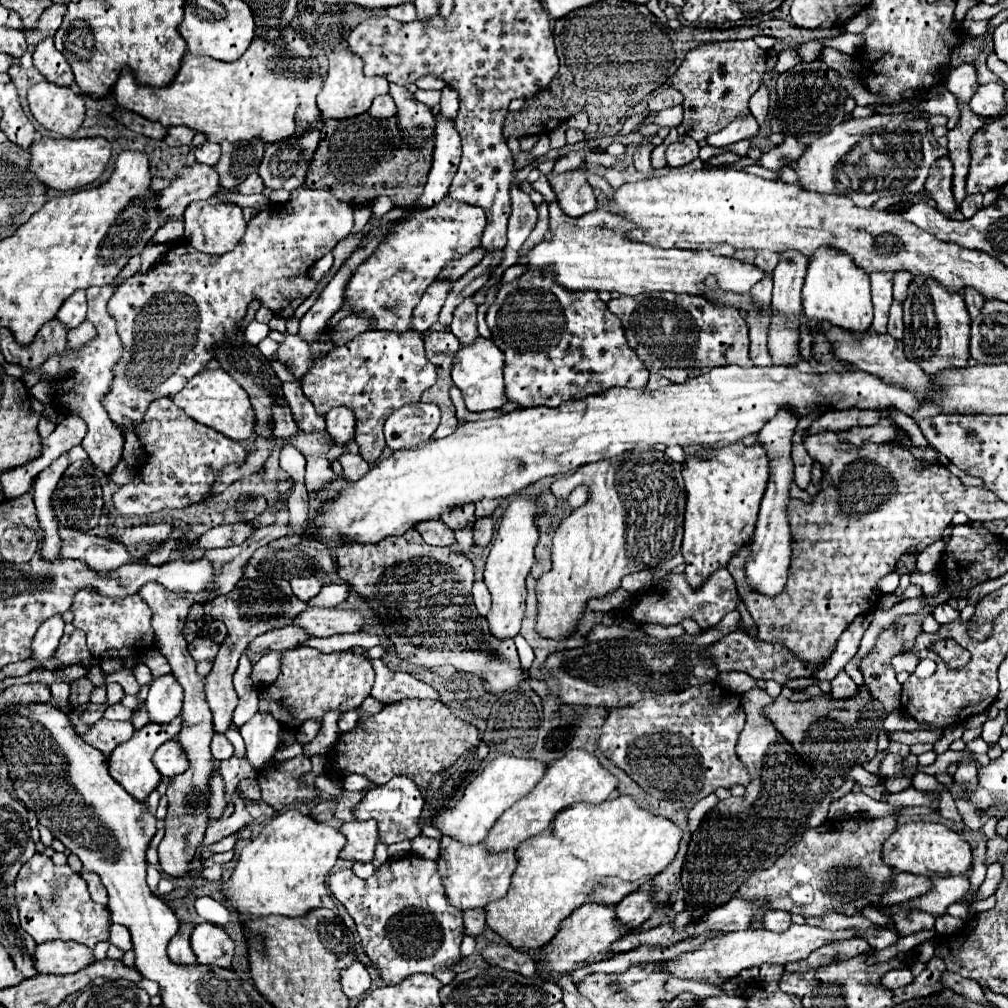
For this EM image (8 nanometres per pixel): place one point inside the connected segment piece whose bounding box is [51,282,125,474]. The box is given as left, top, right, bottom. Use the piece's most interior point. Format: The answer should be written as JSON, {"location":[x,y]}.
{"location":[86,373]}

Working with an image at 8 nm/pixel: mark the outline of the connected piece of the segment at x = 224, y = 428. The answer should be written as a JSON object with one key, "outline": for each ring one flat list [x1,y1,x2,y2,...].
{"outline":[[201,370,195,374,181,392,171,396,171,400,193,420,225,434,233,440,247,440,255,428,255,414,249,404,245,390,225,372,225,370]]}

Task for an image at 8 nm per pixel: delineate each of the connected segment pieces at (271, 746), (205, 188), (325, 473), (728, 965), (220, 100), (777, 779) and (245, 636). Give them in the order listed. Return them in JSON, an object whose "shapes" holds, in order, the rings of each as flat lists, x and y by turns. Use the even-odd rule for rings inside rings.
{"shapes":[[[255,714,247,724,239,728,245,746,247,746,247,762,255,770,263,770,275,762,275,752,279,748,279,734,281,724,269,714]],[[193,164,183,168,175,182,171,182,159,196,161,200,161,224,167,222,171,216,181,218,185,212,185,206,193,200,205,200,213,194,221,192,219,186,219,174,213,166,205,164]],[[299,432,293,436,293,446,297,446,301,450,301,454,307,460,307,490,319,490,321,486,325,486,327,482,335,480,335,472,331,470,331,462,327,458,327,452,335,446,333,438,329,434,305,434]],[[791,924,791,928,781,932,781,934,775,934,775,932,769,932,769,930,747,928,747,930,741,930,741,932,729,932,727,936,709,940,709,942,701,944,701,948,693,950,693,952,685,952,675,960,669,960,667,968,669,968,669,972,673,972,679,978,699,976,699,978,707,978,707,980,717,984,717,982,723,982,723,980,737,976,739,970,743,970,743,968,761,966,763,962,789,964,789,962,807,958,811,952,819,950,825,944,843,942,843,940,851,940,851,938,857,938,857,936,859,936,859,932,855,928,831,932,831,930,813,928,813,926,807,926,807,924,803,924,803,926],[717,974,719,974,719,978,717,978]],[[287,28,277,44,261,38,253,40,245,54,231,64,209,56,195,56,187,50,177,76,163,88,139,84,135,74,125,68,113,84,111,96,125,110,161,122,163,126,189,126,195,132,207,134,213,142,251,140,255,136,261,136,265,142,275,142,275,138,305,132,311,122,315,124,321,120,315,98,323,80,317,78,319,74,277,74,277,70,269,66,273,54,285,60,313,60,305,40]],[[753,686,741,696,747,722,737,742,737,756,749,770,751,782,747,784,745,796,731,796,709,810,691,836,687,862,681,872,681,886,691,920,701,920,717,906,727,904,737,894,741,880,745,882,755,870,773,866,807,830,827,820,827,810,837,788,831,778,807,764,765,718,763,708,769,702,773,698,759,686]],[[241,578,241,582,237,582,237,586,223,596,217,596,209,602,205,602,205,614,219,618,229,634,225,638,225,642,221,644,215,660,213,660,213,668,211,672,205,676,205,694,207,694,207,704,213,712,213,726,217,734,225,734,231,726,231,714,237,706,237,694,233,690,231,684,231,676,237,670,237,662,241,652,261,634,265,634,267,630,275,630,275,628,283,628,289,626,293,622,293,618,297,618,297,614,309,610,309,602,301,602,299,598,293,598,291,586,287,580,263,580,263,578]]]}

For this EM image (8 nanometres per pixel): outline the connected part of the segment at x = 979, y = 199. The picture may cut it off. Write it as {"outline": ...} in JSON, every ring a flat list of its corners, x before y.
{"outline":[[967,194,965,200,961,202,959,210,963,212,965,218,971,218,975,212,979,212,983,208,983,194]]}

